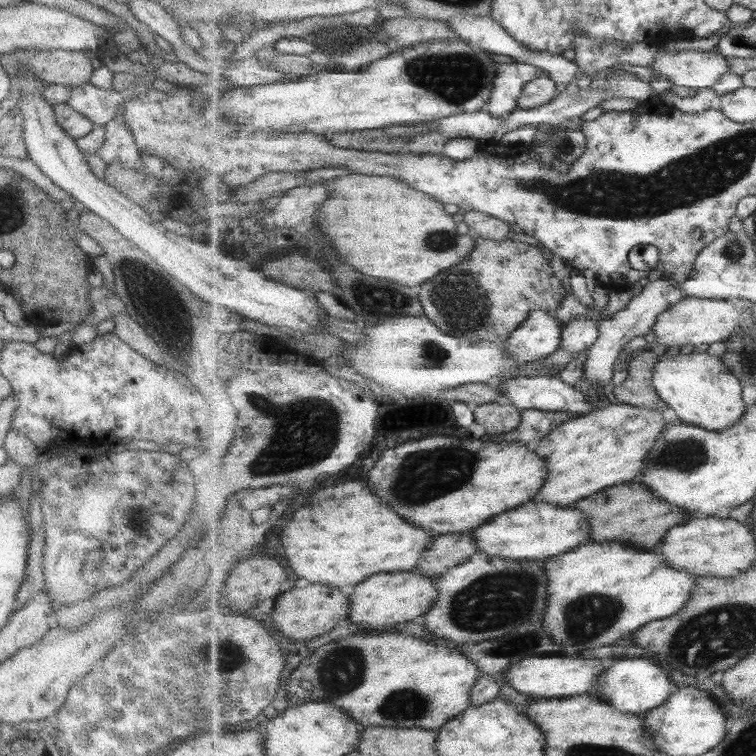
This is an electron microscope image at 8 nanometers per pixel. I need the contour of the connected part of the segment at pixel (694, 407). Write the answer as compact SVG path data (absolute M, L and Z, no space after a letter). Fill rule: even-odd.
M702 350L685 355L667 351L655 367L653 384L659 397L678 415L678 421L707 431L732 428L747 412L741 380L731 373L721 357Z

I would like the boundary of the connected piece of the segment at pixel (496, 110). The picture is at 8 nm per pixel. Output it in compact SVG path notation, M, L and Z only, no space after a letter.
M499 63L493 79L493 90L485 110L503 118L518 108L518 100L528 82L545 72L527 63Z

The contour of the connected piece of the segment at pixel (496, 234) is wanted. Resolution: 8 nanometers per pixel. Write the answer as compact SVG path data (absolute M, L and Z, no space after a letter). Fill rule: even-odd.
M463 211L466 225L471 233L480 234L483 238L489 238L494 241L504 241L515 237L511 231L511 226L504 220L499 220L485 214L483 211Z

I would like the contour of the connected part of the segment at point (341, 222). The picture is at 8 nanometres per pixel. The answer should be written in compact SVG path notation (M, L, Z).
M351 173L333 177L324 181L324 185L328 188L328 199L320 206L315 216L316 222L320 224L320 230L333 240L333 248L341 256L341 260L345 264L351 264L361 274L373 278L387 278L405 286L420 286L441 270L467 260L468 254L475 246L471 233L461 235L457 232L457 223L439 200L411 188L404 180Z

